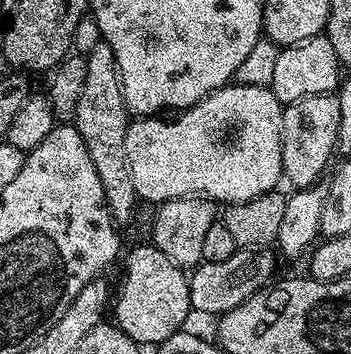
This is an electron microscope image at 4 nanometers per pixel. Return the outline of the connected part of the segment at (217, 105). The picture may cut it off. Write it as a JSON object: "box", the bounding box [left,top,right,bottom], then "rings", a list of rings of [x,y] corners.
{"box":[125,84,284,204],"rings":[[[228,84],[196,106],[187,107],[176,117],[179,118],[176,122],[166,122],[163,116],[143,116],[132,121],[125,132],[125,156],[133,176],[136,199],[143,201],[144,198],[147,201],[144,203],[158,204],[174,198],[202,196],[216,204],[230,204],[268,194],[283,178],[281,124],[284,109],[284,103],[273,96],[270,86]]]}

